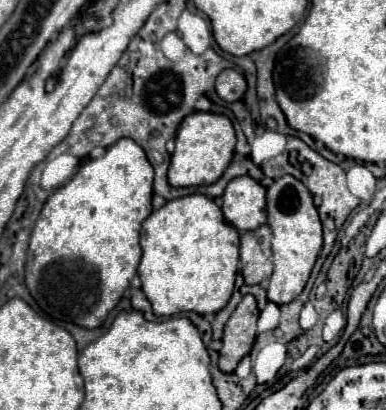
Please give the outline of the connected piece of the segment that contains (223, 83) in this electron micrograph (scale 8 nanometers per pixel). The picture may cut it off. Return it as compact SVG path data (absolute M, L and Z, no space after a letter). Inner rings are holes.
M224 70L216 78L216 94L226 102L242 100L246 92L246 80L236 70Z

